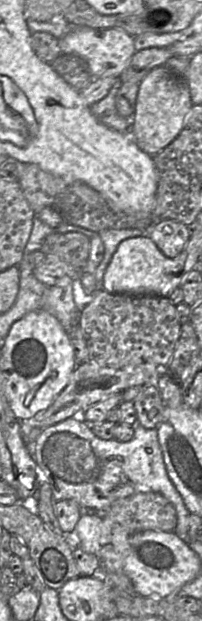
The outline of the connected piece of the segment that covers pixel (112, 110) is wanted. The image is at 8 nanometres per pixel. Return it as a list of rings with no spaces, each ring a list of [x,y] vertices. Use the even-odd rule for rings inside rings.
[[[117,79],[116,83],[110,89],[108,95],[102,100],[94,103],[90,109],[96,119],[107,127],[118,132],[124,133],[126,136],[132,136],[128,129],[134,123],[134,115],[129,118],[120,116],[116,108],[116,95],[119,92],[123,82]]]

